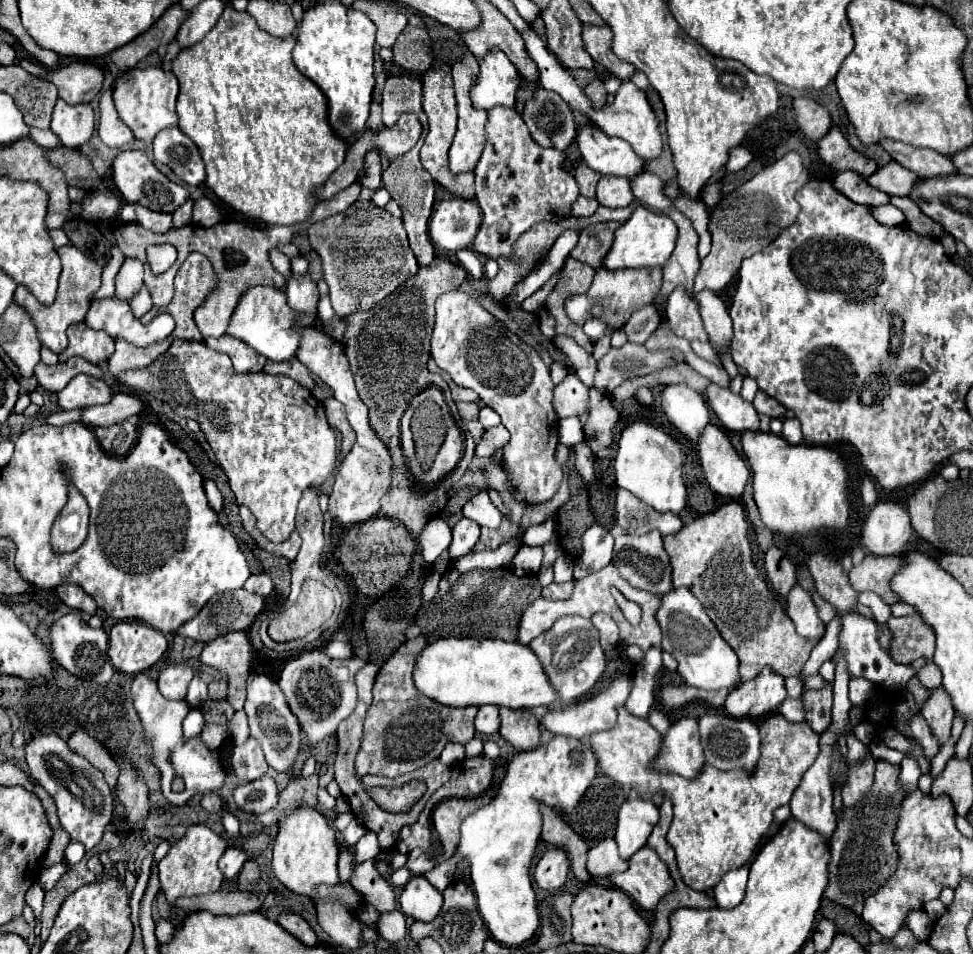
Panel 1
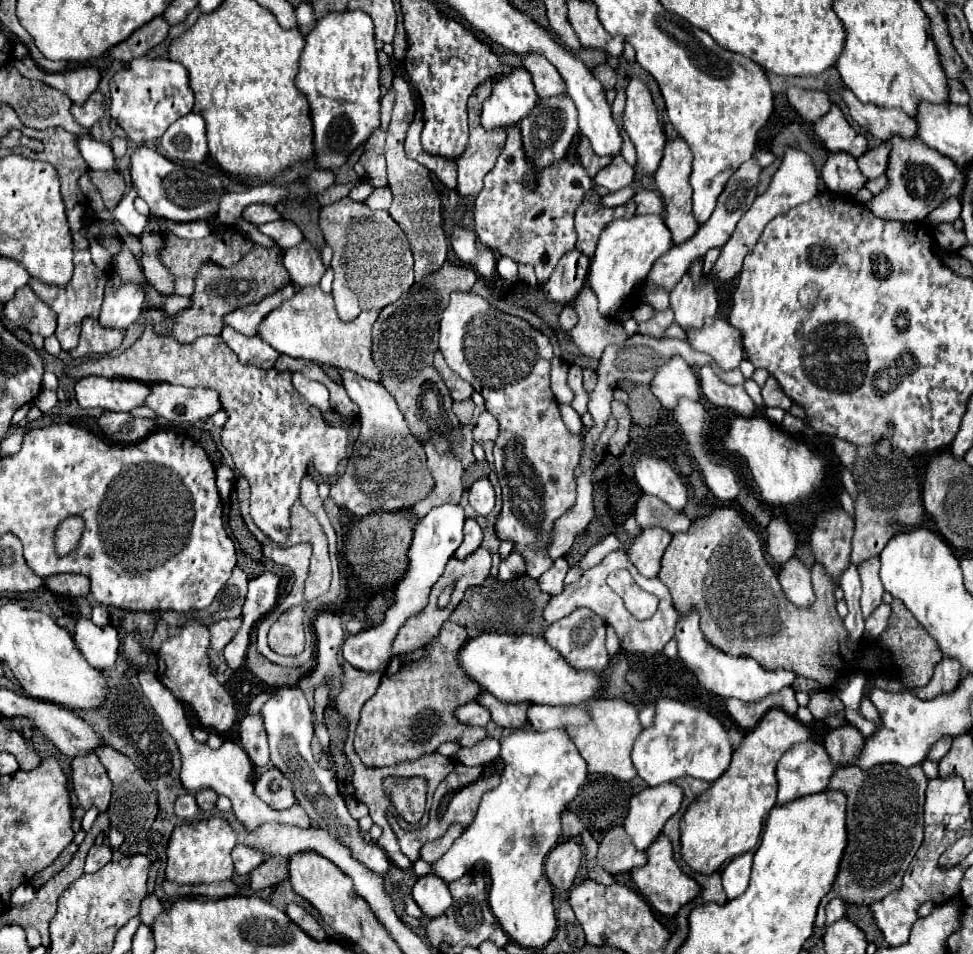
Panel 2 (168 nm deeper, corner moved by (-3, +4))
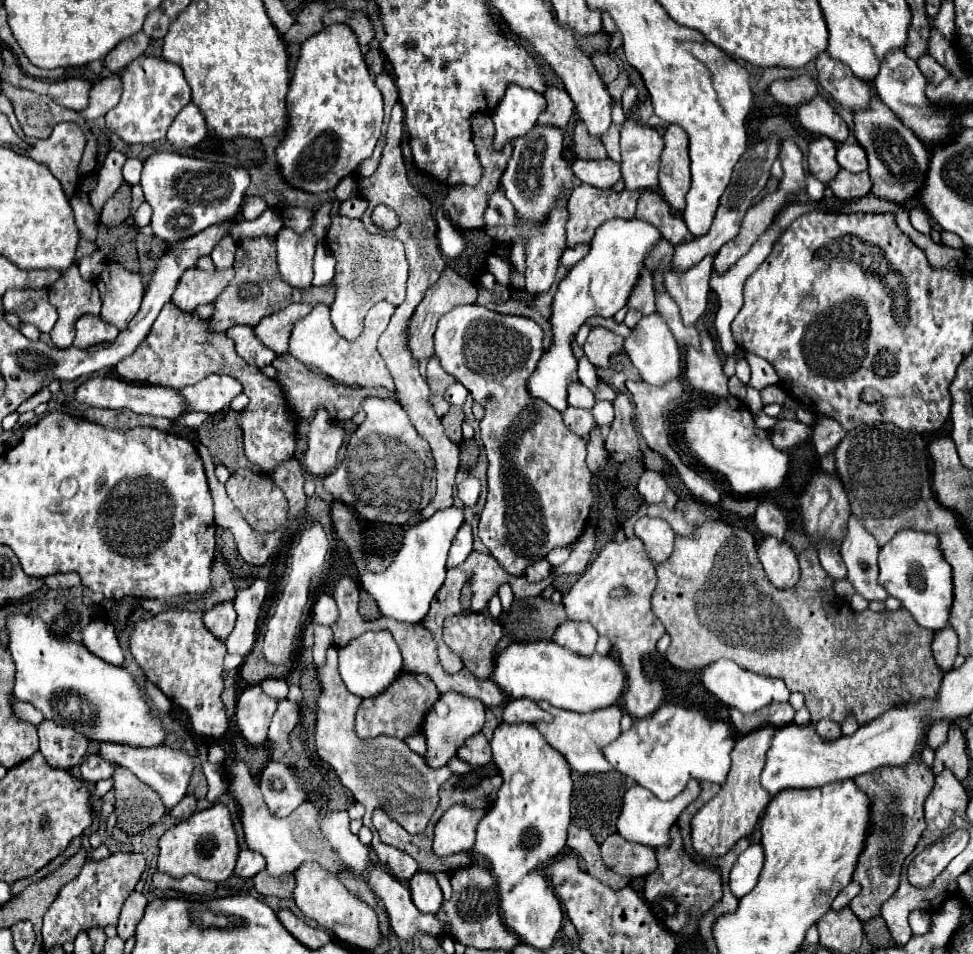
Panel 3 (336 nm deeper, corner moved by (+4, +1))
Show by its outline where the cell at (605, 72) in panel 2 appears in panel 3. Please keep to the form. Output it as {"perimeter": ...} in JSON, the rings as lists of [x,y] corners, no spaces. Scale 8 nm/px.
{"perimeter":[[[596,51],[596,53],[592,55],[592,61],[594,61],[594,65],[596,65],[596,69],[598,69],[598,73],[600,73],[600,77],[602,77],[602,81],[604,81],[606,85],[616,79],[616,75],[618,75],[618,65],[616,65],[616,61],[614,61],[608,53]]]}

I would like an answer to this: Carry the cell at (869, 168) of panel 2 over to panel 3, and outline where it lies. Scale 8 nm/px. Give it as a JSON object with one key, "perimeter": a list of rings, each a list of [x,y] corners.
{"perimeter":[[[842,143],[838,147],[838,153],[836,153],[836,159],[838,159],[838,165],[846,171],[852,171],[852,173],[860,173],[860,171],[866,171],[868,167],[868,161],[866,161],[866,153],[860,145],[850,145],[850,143]]]}

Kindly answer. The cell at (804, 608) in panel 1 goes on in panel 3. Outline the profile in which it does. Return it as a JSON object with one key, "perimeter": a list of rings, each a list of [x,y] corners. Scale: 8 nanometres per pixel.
{"perimeter":[[[764,537],[764,541],[758,545],[758,557],[768,579],[776,587],[788,589],[798,583],[800,579],[798,559],[786,541],[778,541],[776,537]]]}

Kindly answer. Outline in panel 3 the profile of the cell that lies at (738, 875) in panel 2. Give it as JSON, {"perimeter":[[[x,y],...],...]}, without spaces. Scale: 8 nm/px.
{"perimeter":[[[754,843],[738,857],[730,873],[730,889],[738,899],[756,887],[762,867],[764,867],[764,849],[760,843]]]}

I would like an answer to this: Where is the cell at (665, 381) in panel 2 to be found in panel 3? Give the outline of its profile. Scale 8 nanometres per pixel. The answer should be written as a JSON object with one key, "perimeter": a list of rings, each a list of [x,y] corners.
{"perimeter":[[[658,311],[652,313],[652,315],[644,315],[636,323],[632,333],[624,339],[624,351],[628,353],[634,367],[640,371],[642,379],[646,379],[646,383],[664,385],[664,383],[668,383],[668,381],[672,381],[680,375],[680,349],[678,349],[678,343],[674,341],[672,331],[668,329],[668,325],[664,323],[664,319]]]}

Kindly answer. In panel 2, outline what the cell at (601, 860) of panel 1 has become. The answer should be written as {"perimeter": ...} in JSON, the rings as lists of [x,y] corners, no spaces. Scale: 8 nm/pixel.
{"perimeter":[[[615,826],[613,830],[609,830],[603,842],[599,844],[597,864],[611,874],[629,872],[631,868],[643,866],[645,862],[647,862],[645,852],[639,852],[633,848],[631,840],[627,840],[627,834],[621,826]]]}

